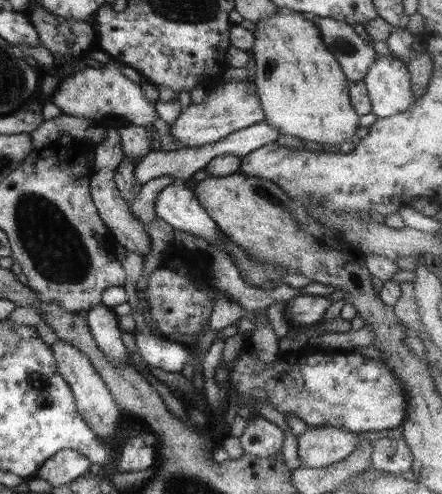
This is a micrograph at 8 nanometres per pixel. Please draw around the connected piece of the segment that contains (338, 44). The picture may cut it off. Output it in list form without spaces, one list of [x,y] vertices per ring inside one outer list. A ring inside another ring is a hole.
[[[316,16],[310,19],[322,34],[326,49],[338,59],[347,80],[361,81],[378,56],[371,41],[362,40],[347,22]]]

